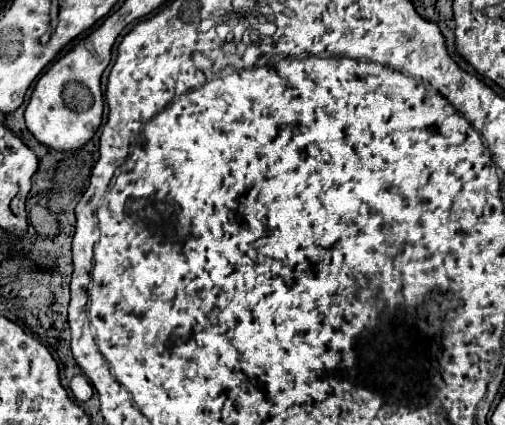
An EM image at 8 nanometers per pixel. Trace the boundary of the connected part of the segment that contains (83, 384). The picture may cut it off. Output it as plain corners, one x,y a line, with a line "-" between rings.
75,376
75,378
71,380
69,388
71,388
73,396
75,396
77,400
81,400
81,402
85,402
85,400
89,400
89,398
93,396
93,388
91,388
91,384
89,384
89,380
87,380
85,376

